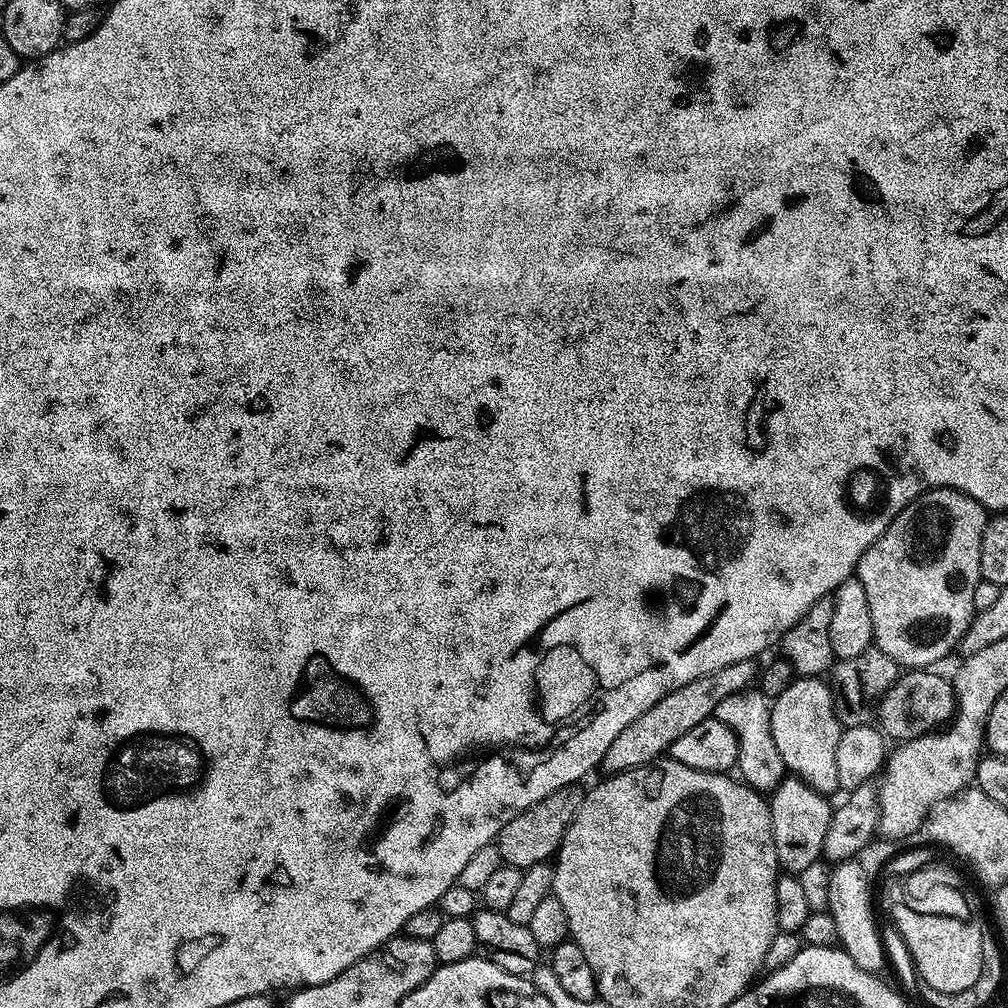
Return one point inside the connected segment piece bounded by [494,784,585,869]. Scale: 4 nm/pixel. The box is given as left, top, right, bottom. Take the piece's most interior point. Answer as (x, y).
(533, 837)

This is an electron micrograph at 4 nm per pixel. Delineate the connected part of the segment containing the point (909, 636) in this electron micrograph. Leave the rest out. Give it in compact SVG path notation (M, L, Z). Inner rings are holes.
M929 488L921 492L916 499L912 500L890 522L888 529L874 541L862 554L858 562L854 576L866 586L866 594L870 598L870 610L874 622L874 634L872 639L875 647L881 648L886 654L896 659L897 664L904 670L924 670L936 663L947 654L951 648L955 649L964 636L964 631L972 625L972 617L976 612L974 606L974 586L978 586L980 578L980 555L982 554L982 534L986 530L990 519L989 509L983 508L974 498L970 498L964 492L956 488Z

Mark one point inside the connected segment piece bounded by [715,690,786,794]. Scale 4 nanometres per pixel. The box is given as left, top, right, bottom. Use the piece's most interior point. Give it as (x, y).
(748, 714)

